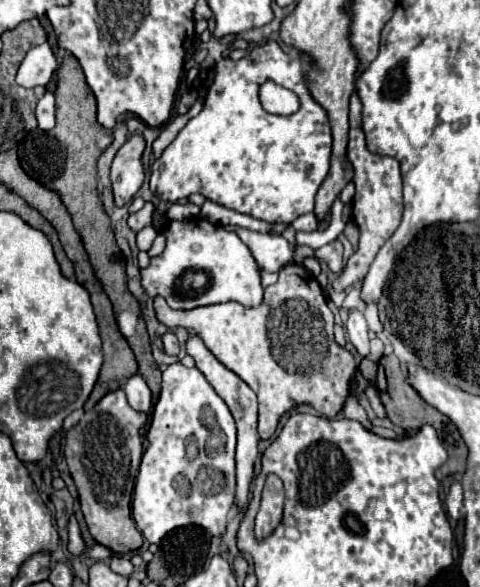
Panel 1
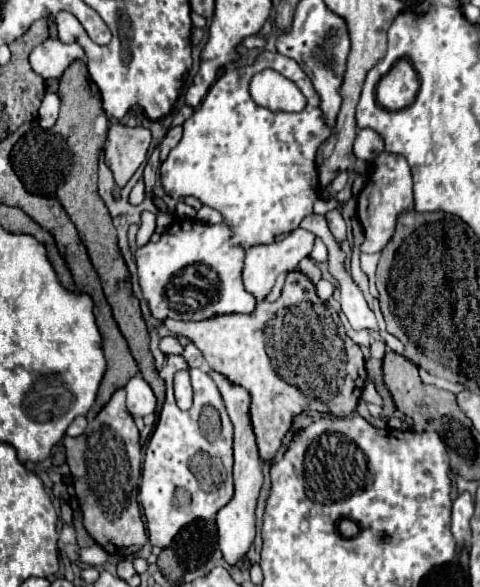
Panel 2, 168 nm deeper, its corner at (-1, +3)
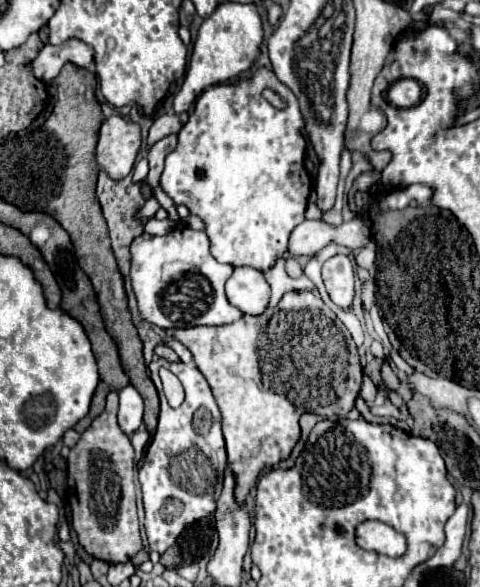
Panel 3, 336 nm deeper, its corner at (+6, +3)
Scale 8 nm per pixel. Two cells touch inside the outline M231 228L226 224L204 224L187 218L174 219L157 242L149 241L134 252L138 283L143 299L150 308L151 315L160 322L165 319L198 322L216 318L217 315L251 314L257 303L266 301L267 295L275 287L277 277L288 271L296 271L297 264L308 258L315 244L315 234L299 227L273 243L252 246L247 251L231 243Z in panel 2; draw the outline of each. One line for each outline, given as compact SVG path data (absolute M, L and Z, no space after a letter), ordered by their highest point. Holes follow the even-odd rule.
M177 218L157 242L149 241L136 249L134 259L138 270L138 283L143 299L156 320L198 322L216 318L217 315L251 314L255 310L257 299L243 286L242 271L246 251L240 246L232 245L231 235L231 228L223 223L212 225L196 219Z
M299 227L291 233L287 233L273 243L252 246L246 251L242 271L243 286L252 294L257 302L266 301L267 295L275 287L277 277L288 271L296 271L297 264L303 258L308 258L315 244L315 234L310 230Z

